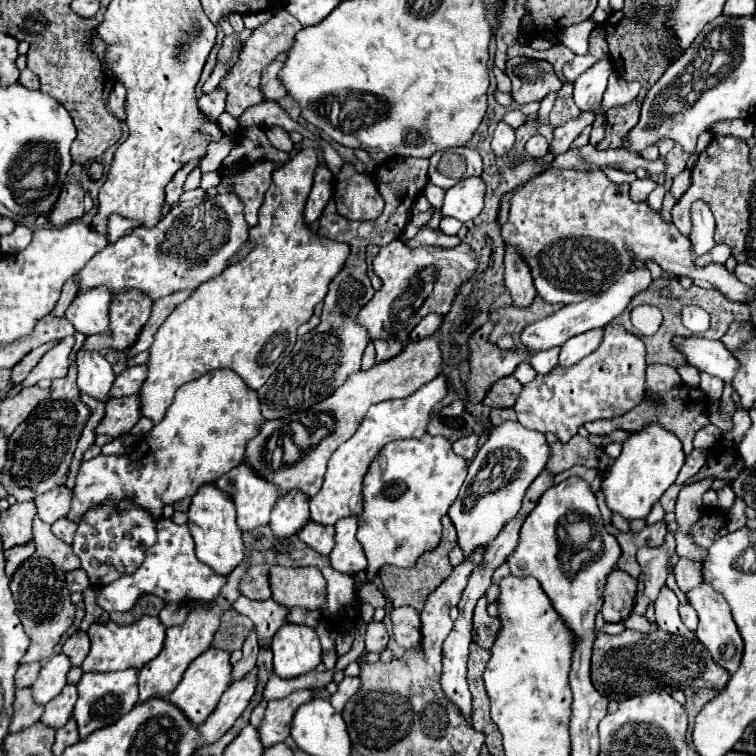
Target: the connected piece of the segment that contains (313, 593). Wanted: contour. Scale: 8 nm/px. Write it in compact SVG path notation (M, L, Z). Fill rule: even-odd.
M272 566L268 570L268 580L270 580L270 590L272 590L272 600L292 608L300 606L306 610L318 610L322 606L322 600L326 598L326 580L322 578L318 568L282 568L282 566Z

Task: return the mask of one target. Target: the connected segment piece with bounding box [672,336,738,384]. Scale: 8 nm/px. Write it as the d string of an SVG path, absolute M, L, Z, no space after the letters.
M674 336L672 344L678 352L684 354L690 366L696 366L700 372L718 376L728 384L734 372L738 370L738 362L720 340L706 340L698 336Z

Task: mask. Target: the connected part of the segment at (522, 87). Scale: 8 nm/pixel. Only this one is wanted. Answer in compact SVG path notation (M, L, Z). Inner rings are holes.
M512 58L506 62L506 74L512 80L512 100L516 104L540 102L550 90L560 90L562 82L556 78L548 62L532 58Z

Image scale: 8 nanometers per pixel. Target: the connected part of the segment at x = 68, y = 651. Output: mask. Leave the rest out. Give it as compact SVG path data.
M76 630L76 632L74 632L74 634L64 642L64 646L62 646L62 654L68 656L72 668L78 668L78 666L82 664L82 660L86 658L88 648L90 648L88 634Z

